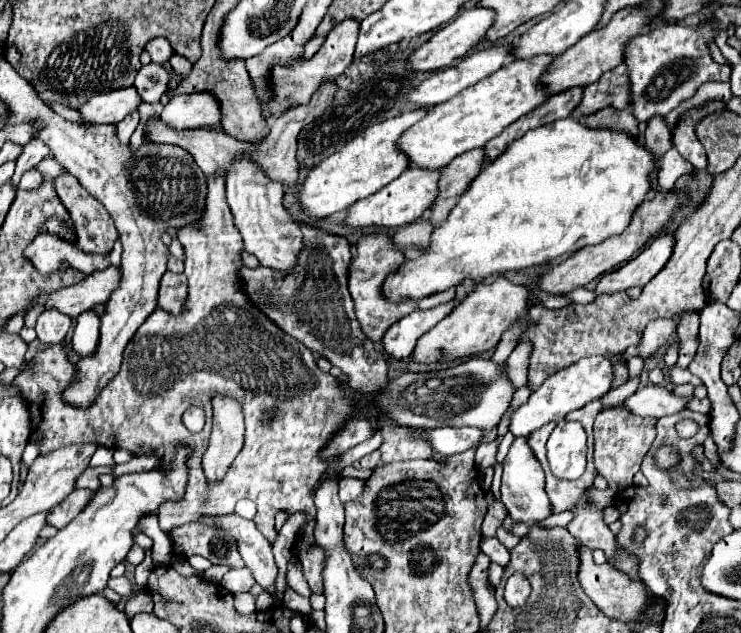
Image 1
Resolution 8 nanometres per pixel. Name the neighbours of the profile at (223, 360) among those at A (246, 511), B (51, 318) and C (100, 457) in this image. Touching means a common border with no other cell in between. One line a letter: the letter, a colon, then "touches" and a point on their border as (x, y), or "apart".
A: touches (249, 499)
B: touches (55, 344)
C: touches (105, 446)

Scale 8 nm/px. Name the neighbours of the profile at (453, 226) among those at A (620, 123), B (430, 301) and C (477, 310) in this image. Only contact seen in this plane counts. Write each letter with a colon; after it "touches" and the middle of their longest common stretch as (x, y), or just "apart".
A: touches (608, 127)
B: touches (435, 292)
C: touches (488, 278)

